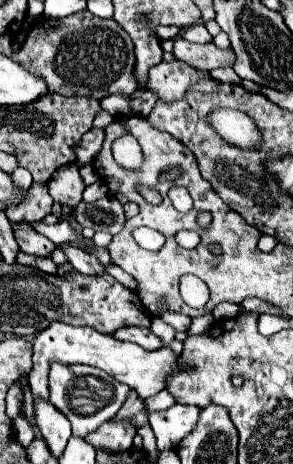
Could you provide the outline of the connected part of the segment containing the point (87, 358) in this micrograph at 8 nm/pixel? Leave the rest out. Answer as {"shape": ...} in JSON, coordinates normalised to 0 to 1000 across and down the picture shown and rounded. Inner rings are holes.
{"shape":[[[188,692],[160,709],[147,709],[119,731],[113,731],[113,804],[99,804],[99,830],[113,838],[113,856],[154,856],[167,860],[167,791],[174,782],[208,782],[208,787],[249,787],[249,782],[283,782],[311,791],[338,791],[379,813],[392,813],[413,825],[433,825],[454,834],[474,856],[502,860],[549,838],[563,838],[570,808],[604,795],[604,769],[590,765],[584,752],[536,752],[536,756],[495,756],[474,744],[406,735],[392,726],[365,726],[352,718],[331,718],[324,709],[304,705],[249,705]]]}

